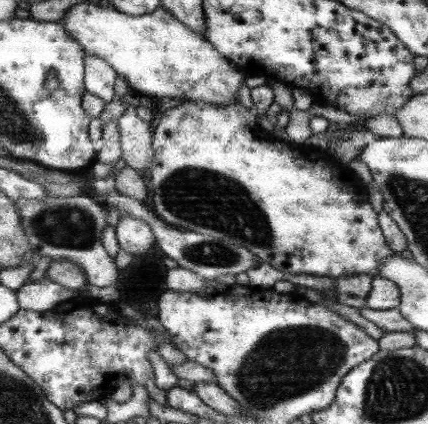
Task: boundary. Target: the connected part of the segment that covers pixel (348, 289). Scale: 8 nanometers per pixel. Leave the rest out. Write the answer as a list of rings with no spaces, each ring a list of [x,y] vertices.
[[[369,274],[346,275],[335,279],[333,289],[338,294],[339,302],[359,310],[366,306],[372,282],[373,276]]]

